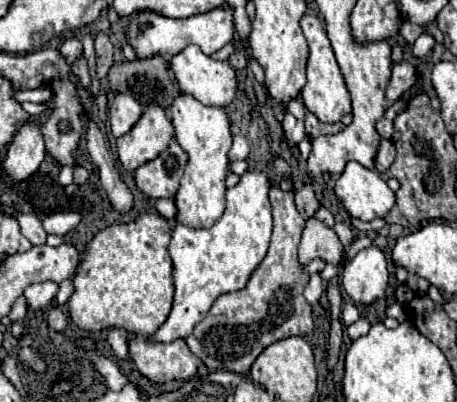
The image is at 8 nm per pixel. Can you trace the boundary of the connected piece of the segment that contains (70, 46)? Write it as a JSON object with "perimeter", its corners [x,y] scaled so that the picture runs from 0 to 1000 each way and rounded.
{"perimeter":[[[166,92],[140,100],[131,114],[131,134],[149,154],[149,164],[158,164],[179,139],[179,104]]]}

